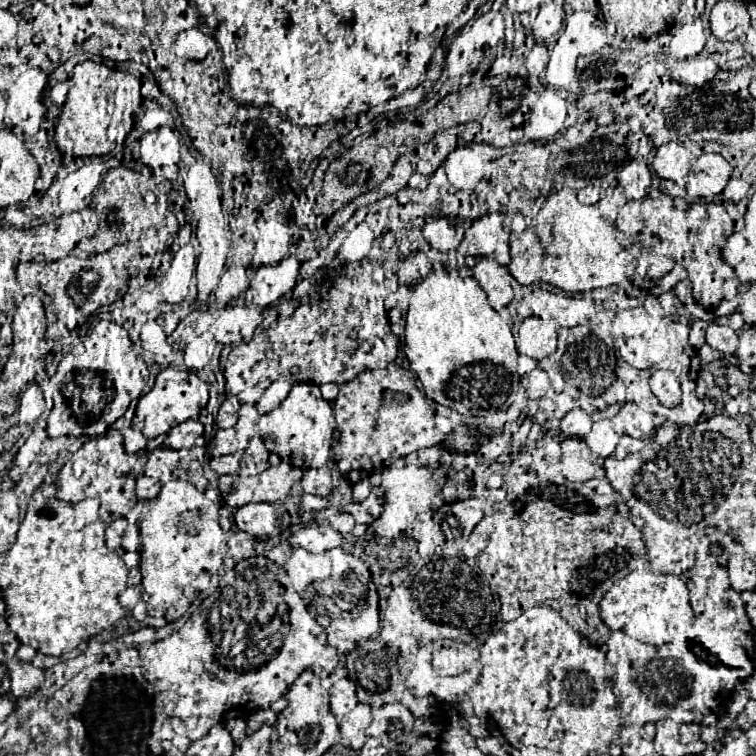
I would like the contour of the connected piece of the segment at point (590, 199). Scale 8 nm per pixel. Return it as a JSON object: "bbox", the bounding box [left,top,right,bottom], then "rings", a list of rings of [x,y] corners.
{"bbox":[578,183,600,205],"rings":[[[590,183],[590,185],[586,185],[586,187],[582,187],[582,189],[578,189],[578,199],[582,201],[582,203],[588,203],[588,205],[592,205],[592,203],[596,203],[598,199],[600,199],[600,185],[594,185],[594,183]]]}

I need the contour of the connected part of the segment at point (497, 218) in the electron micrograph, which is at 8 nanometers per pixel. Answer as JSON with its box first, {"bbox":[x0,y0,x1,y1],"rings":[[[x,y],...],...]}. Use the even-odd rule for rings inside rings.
{"bbox":[458,213,512,263],"rings":[[[488,213],[464,231],[462,241],[458,243],[458,251],[462,255],[474,257],[496,257],[500,263],[508,263],[508,237],[510,237],[512,215],[510,213]]]}

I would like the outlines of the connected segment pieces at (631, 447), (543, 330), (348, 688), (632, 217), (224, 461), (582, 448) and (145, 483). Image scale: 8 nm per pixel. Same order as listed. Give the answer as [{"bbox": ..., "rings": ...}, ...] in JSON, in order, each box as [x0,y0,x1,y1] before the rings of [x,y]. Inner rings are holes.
[{"bbox":[614,435,644,459],"rings":[[[622,435],[620,441],[618,441],[618,445],[616,445],[614,457],[622,459],[622,457],[626,457],[626,455],[630,455],[630,453],[638,453],[642,447],[644,447],[644,445],[642,445],[640,439],[634,439],[634,437],[630,437],[630,435]]]},{"bbox":[516,317,556,361],"rings":[[[528,317],[518,325],[516,349],[534,361],[556,351],[556,325],[540,317]]]},{"bbox":[312,645,358,723],"rings":[[[328,645],[328,647],[334,649],[334,653],[336,653],[336,667],[334,667],[334,671],[330,671],[330,673],[324,673],[324,671],[322,673],[314,673],[312,671],[312,673],[320,679],[320,685],[324,689],[329,690],[330,711],[334,713],[337,723],[340,723],[344,713],[348,713],[358,703],[358,699],[356,699],[356,687],[348,679],[348,671],[344,667],[344,661],[346,660],[341,659],[342,653],[336,647],[332,647],[332,645]],[[340,661],[343,665],[340,665]]]},{"bbox":[616,195,734,311],"rings":[[[668,195],[628,201],[620,209],[616,227],[642,249],[660,257],[672,257],[676,263],[684,265],[692,289],[708,311],[720,303],[724,281],[734,277],[732,267],[722,257],[722,247],[734,233],[734,221],[720,203],[700,203],[684,211],[676,209]]]},{"bbox":[210,453,242,475],"rings":[[[230,453],[230,455],[222,455],[222,457],[212,457],[210,459],[210,469],[214,471],[214,475],[236,473],[238,467],[240,467],[240,459],[242,459],[242,453]]]},{"bbox":[560,437,598,481],"rings":[[[564,437],[560,441],[562,457],[560,457],[560,471],[568,481],[586,481],[594,477],[598,459],[590,453],[586,441],[582,437]]]},{"bbox":[138,475,160,499],"rings":[[[140,475],[138,477],[138,497],[140,499],[152,499],[160,493],[160,483],[152,477],[146,477],[146,475]]]}]

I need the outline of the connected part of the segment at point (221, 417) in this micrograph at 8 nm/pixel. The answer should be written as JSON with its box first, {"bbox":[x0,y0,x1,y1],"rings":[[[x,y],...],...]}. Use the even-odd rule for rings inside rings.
{"bbox":[216,401,238,427],"rings":[[[224,401],[216,415],[218,427],[232,427],[236,421],[238,421],[238,409],[230,401]]]}

